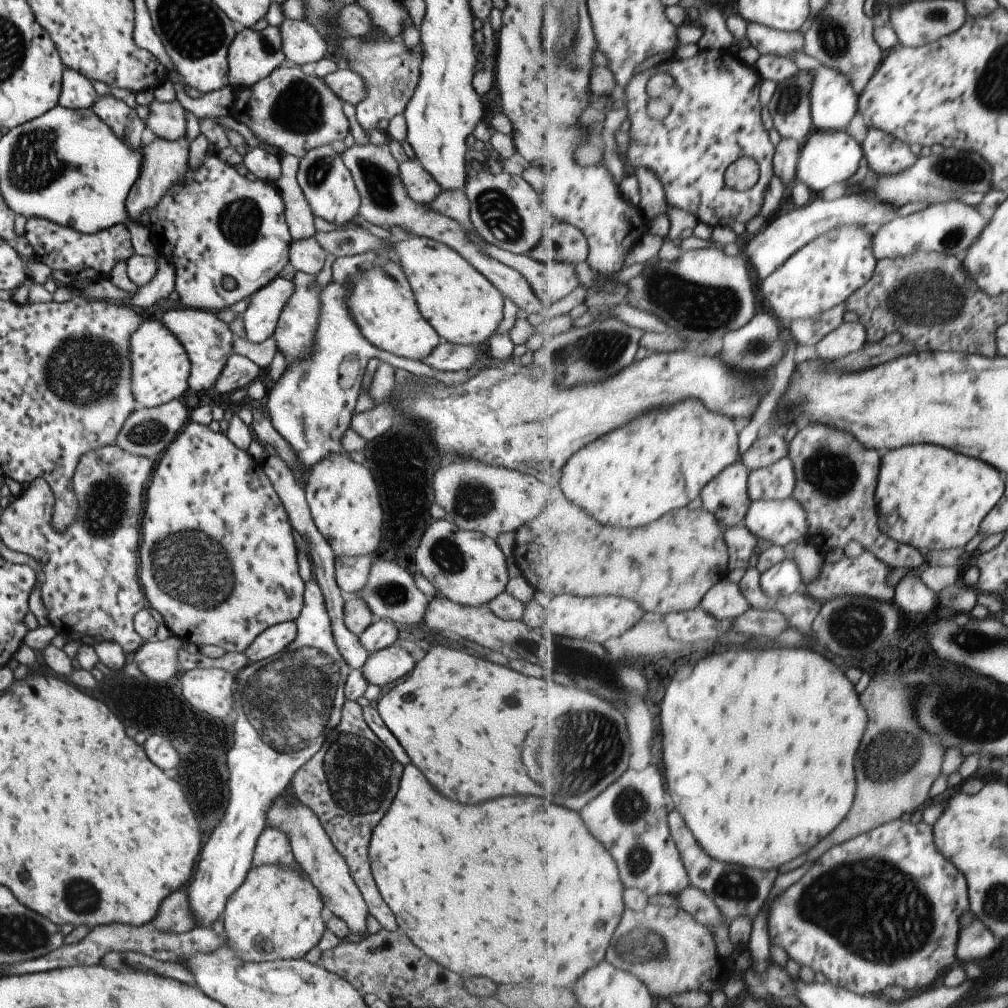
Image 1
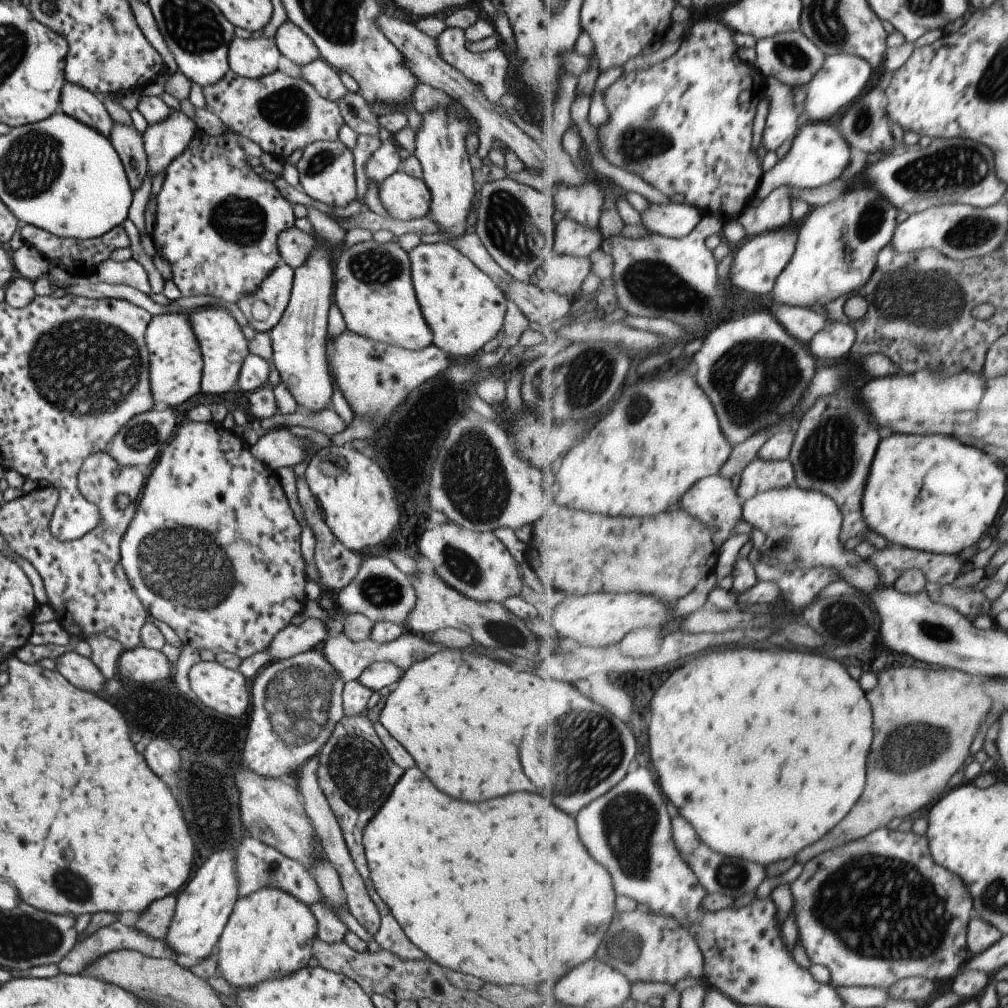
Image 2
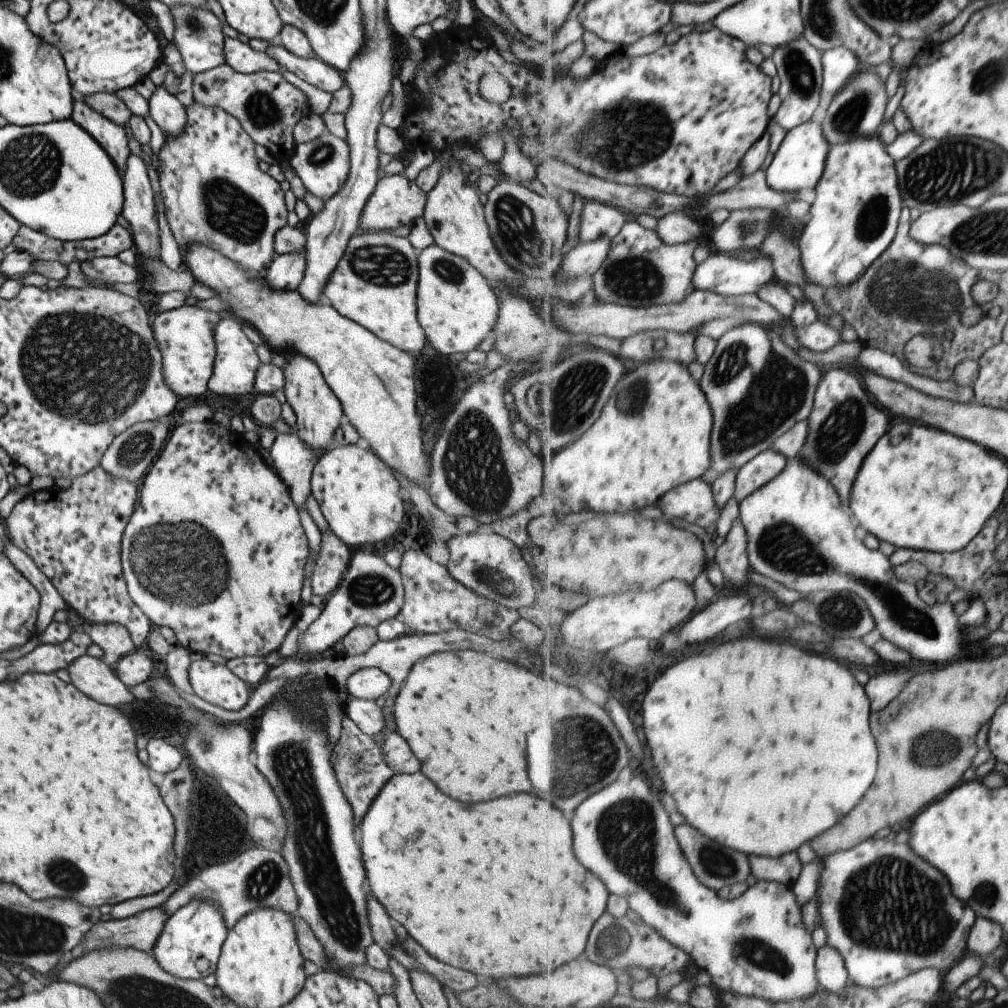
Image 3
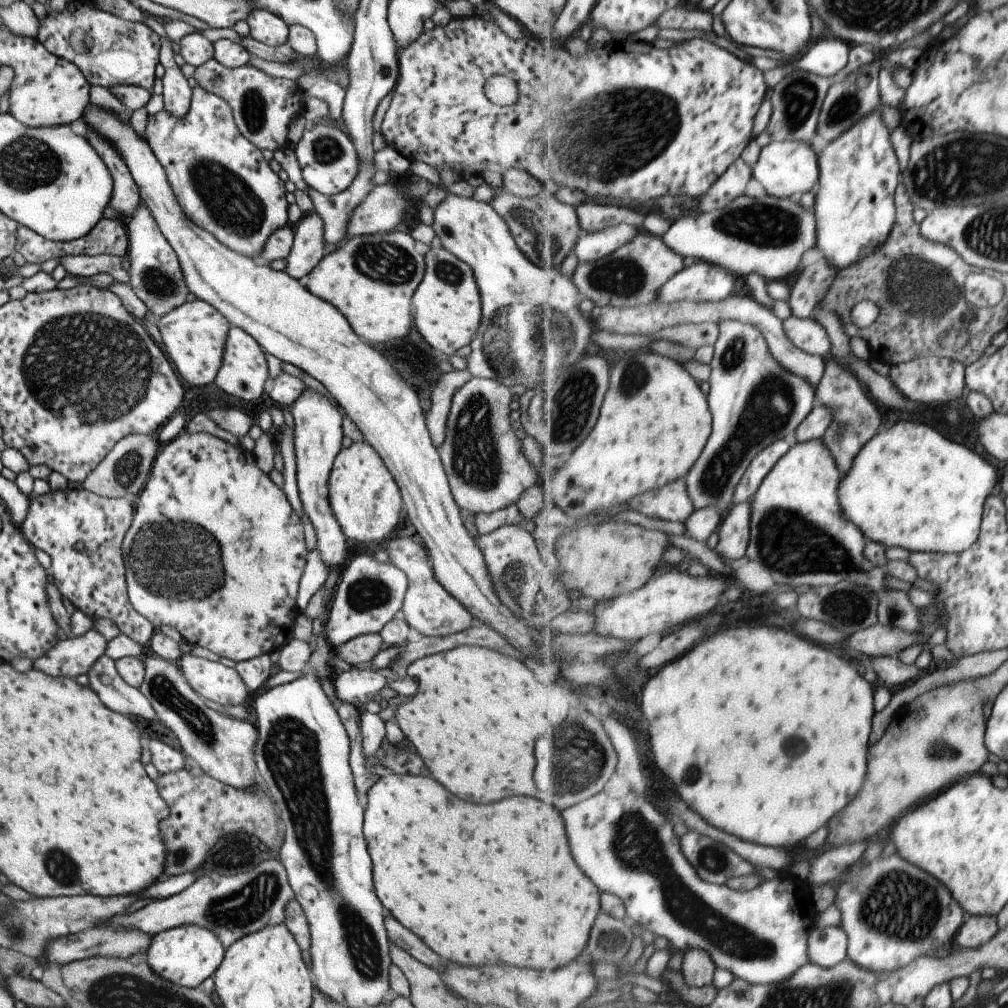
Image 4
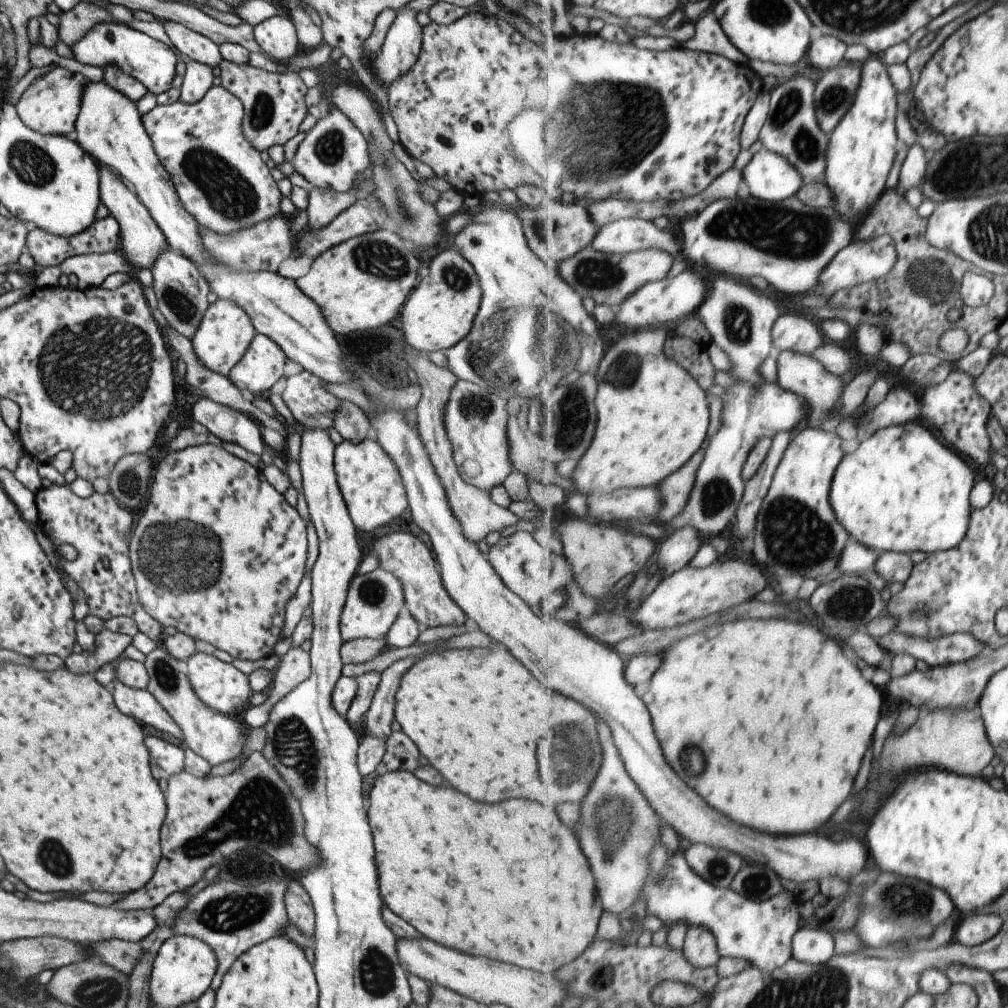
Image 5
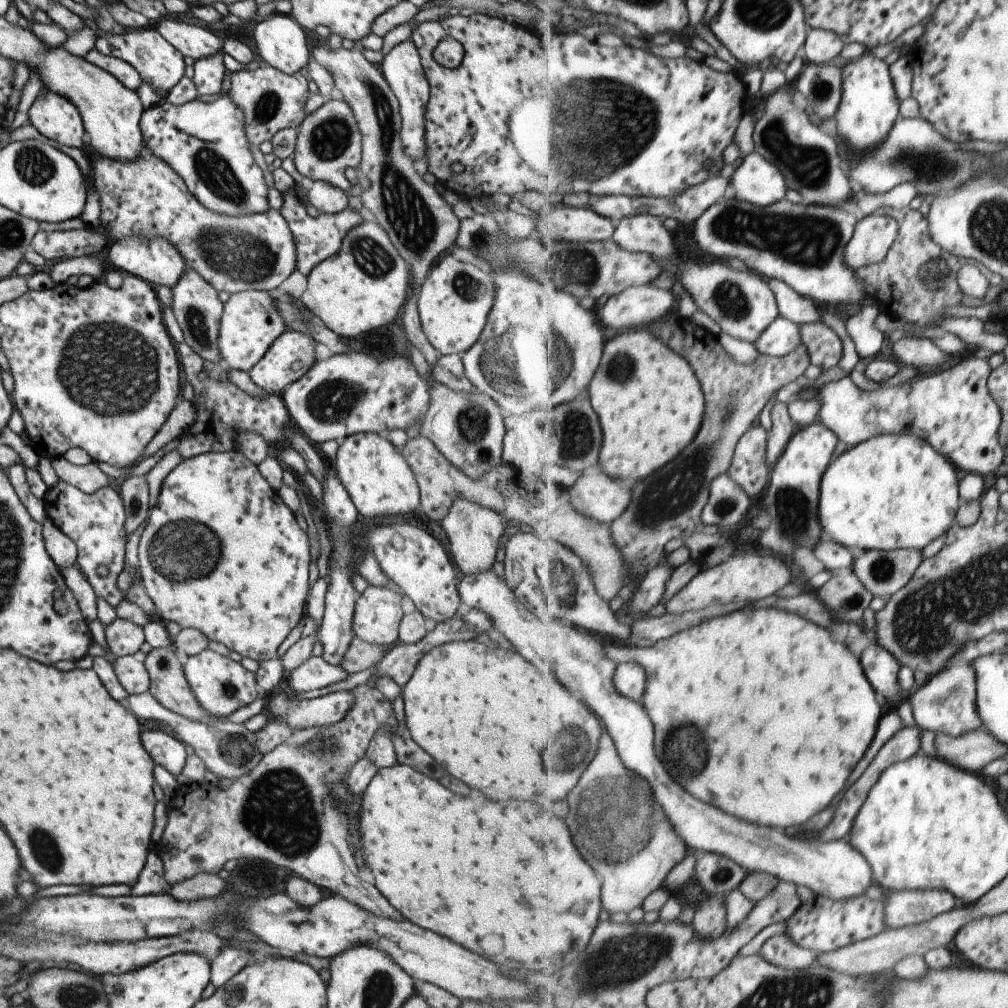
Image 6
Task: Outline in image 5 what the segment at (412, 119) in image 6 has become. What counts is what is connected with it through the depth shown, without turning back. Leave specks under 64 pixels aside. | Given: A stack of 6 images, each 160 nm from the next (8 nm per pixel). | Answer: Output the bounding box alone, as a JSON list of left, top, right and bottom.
[373,6,422,87]

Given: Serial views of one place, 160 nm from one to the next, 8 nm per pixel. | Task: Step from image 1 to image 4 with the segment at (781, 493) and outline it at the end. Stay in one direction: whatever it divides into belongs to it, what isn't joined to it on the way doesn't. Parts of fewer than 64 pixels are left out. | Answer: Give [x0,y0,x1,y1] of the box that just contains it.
[733,440,791,506]

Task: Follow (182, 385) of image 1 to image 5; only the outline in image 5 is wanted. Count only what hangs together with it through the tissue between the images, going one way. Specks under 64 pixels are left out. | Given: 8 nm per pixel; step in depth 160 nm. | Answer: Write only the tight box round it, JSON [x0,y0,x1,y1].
[189,299,256,376]

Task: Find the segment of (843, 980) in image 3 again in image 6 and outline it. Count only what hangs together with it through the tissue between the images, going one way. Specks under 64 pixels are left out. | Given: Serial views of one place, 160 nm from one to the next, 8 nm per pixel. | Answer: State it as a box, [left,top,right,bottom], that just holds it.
[759,932,819,969]

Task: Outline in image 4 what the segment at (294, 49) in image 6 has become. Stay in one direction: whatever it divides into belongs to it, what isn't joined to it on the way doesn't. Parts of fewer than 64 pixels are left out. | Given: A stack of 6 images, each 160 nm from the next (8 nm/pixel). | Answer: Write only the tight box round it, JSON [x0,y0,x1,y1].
[245,8,288,46]

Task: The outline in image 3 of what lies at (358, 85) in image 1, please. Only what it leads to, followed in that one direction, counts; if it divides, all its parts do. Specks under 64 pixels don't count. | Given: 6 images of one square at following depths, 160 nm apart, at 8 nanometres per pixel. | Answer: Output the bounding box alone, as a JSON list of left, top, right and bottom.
[265,42,344,93]

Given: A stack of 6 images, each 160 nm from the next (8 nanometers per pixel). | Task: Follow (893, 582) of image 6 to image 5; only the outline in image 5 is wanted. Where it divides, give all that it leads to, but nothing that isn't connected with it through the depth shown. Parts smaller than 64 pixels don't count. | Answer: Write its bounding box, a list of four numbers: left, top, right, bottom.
[874,551,914,584]

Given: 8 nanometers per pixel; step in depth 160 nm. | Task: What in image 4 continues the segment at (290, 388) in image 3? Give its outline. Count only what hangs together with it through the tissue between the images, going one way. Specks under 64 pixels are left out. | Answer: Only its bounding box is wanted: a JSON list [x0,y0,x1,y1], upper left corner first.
[289,388,349,570]

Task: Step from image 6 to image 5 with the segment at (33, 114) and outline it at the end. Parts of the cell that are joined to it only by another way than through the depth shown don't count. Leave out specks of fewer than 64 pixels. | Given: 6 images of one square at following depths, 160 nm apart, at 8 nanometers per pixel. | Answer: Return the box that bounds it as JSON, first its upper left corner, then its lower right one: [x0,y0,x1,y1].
[13,66,86,136]

